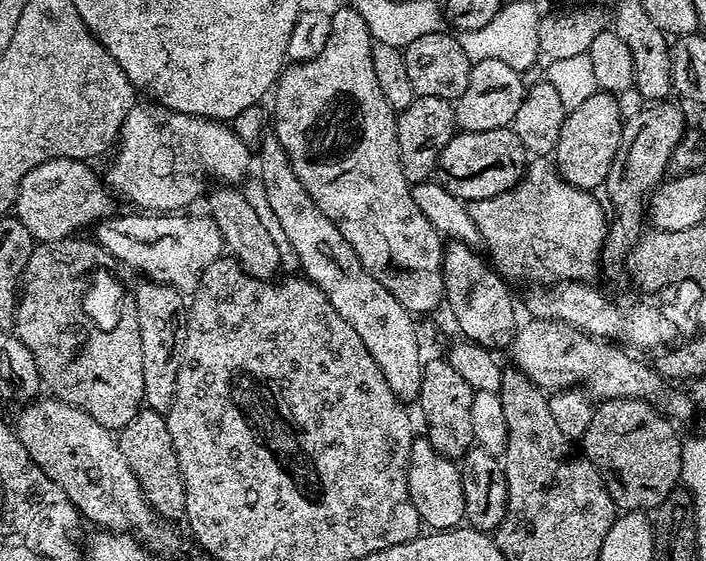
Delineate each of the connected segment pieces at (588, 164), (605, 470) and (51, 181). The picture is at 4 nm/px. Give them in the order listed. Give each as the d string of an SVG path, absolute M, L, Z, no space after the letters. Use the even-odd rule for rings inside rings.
M597 90L594 94L590 94L590 98L586 98L586 102L581 102L580 105L567 109L562 122L562 134L558 134L558 142L554 153L554 163L560 177L575 188L585 190L599 189L614 162L614 154L618 154L618 146L620 145L623 129L624 120L620 117L619 102L617 97L611 92Z
M628 396L621 400L605 399L595 405L590 426L586 426L582 455L600 472L620 510L655 510L681 483L682 436L676 433L677 425L652 406Z
M58 158L47 160L28 171L20 183L17 184L14 193L16 209L14 215L20 220L22 226L32 235L33 241L43 242L46 240L66 240L77 235L79 228L95 225L109 215L108 200L110 201L109 189L105 186L99 175L88 169L89 165L82 160L70 158Z

